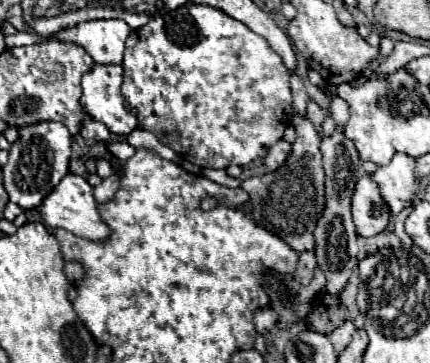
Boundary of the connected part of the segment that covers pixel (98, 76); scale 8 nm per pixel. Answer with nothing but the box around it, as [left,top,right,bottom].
[80,65,138,135]

